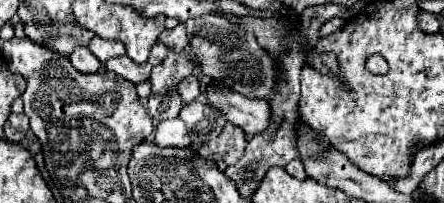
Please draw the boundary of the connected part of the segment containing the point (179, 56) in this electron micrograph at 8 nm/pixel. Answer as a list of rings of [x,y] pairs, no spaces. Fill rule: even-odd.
[[[169,49],[165,61],[151,71],[151,95],[147,101],[147,109],[155,121],[179,115],[183,101],[177,93],[177,85],[179,81],[183,81],[183,77],[189,77],[195,67],[195,59],[191,59],[185,51],[179,53]]]

